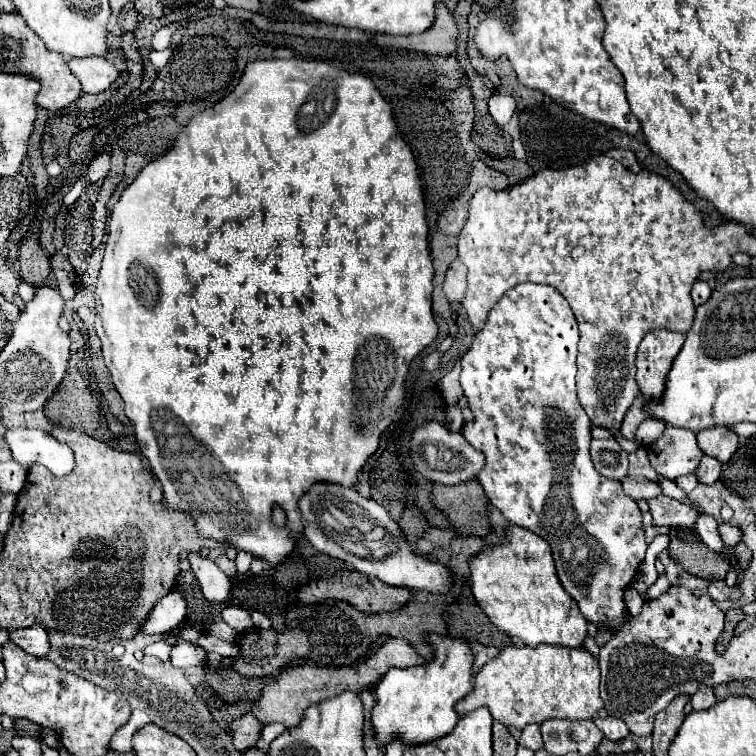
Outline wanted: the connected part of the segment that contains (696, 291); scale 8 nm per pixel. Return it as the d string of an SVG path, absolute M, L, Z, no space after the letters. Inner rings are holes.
M695 281L691 295L693 295L695 305L701 305L701 303L705 303L711 297L711 287L705 281Z

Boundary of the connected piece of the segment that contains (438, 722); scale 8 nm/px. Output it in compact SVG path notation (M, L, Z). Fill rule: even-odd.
M431 635L429 643L435 651L433 661L411 669L393 667L375 687L375 703L369 721L375 733L377 747L387 747L393 739L399 739L405 745L423 745L449 735L455 729L459 715L453 707L473 689L471 647L463 639L439 635Z

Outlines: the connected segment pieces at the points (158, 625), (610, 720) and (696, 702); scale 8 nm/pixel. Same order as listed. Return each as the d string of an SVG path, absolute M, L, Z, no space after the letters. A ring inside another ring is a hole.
M171 591L169 595L161 597L151 613L147 615L141 631L145 635L163 635L175 629L185 617L185 601L179 591Z
M595 717L593 719L595 725L603 731L603 735L609 739L609 741L619 741L619 739L625 739L629 735L629 729L625 725L623 719L617 719L617 717Z
M701 687L693 697L691 697L691 705L693 705L693 711L703 711L703 709L709 709L717 703L715 695L713 695L713 689L709 687Z

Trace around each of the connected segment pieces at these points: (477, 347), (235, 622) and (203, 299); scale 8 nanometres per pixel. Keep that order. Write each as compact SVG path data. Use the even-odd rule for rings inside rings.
M533 283L509 289L491 309L483 331L475 335L471 349L461 359L461 387L475 415L475 421L465 425L463 435L485 453L485 471L481 471L479 483L491 505L511 523L533 529L551 543L557 577L577 601L579 611L597 629L609 627L609 631L617 633L627 623L625 589L635 579L647 543L637 503L625 495L621 481L603 477L589 459L591 423L575 395L577 343L575 315L559 291Z
M225 607L221 617L237 633L247 633L247 631L251 631L255 627L253 619L251 619L251 613L247 609L243 609L243 607Z
M305 59L253 61L253 63L247 65L239 85L235 87L235 91L231 95L227 95L223 101L219 101L211 109L211 113L197 113L189 121L189 125L181 131L181 135L175 139L173 149L165 157L159 157L159 159L155 159L155 161L151 161L149 165L143 167L139 177L123 191L121 199L115 203L111 219L107 223L107 231L109 231L109 239L105 243L105 257L103 257L101 273L99 273L99 279L97 279L97 287L131 287L131 299L123 299L123 301L119 299L117 309L113 309L113 311L111 311L111 307L109 309L103 309L103 307L97 309L95 331L97 331L97 335L103 343L105 365L111 371L115 389L119 391L119 395L125 401L125 415L135 427L135 441L137 441L141 453L147 457L147 461L151 465L151 471L161 481L161 489L163 489L161 503L163 503L163 507L189 515L193 519L195 529L203 537L215 539L223 545L233 545L237 551L247 551L255 559L267 561L271 567L273 567L273 563L287 561L287 557L295 549L295 539L303 531L301 529L303 527L301 511L299 511L299 505L297 505L299 499L309 491L311 485L315 485L319 481L321 483L339 483L339 485L345 485L345 487L353 487L357 483L357 475L361 473L363 465L379 449L381 435L395 421L395 409L405 395L405 379L409 375L409 363L437 337L437 323L433 319L433 309L431 309L433 261L431 261L431 249L429 249L429 241L427 241L427 231L429 229L427 229L427 221L425 221L423 191L421 191L417 163L411 155L411 149L407 147L407 143L397 133L397 125L391 117L391 105L381 97L381 93L375 89L375 85L367 77L357 75L357 73L347 73L347 71L343 71L343 77L341 77L341 69L337 69L333 65L325 65L325 63L317 63L317 61L305 61ZM273 505L279 505L285 511L287 523L283 527L277 527L271 521Z

